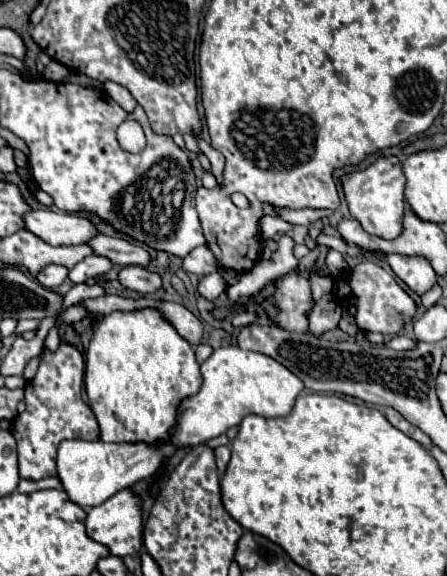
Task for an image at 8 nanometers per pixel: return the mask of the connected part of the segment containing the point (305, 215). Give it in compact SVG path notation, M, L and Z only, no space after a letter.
M274 208L274 212L286 220L288 224L302 224L302 226L310 226L314 220L320 220L322 216L330 216L332 212L320 212L320 210L310 210L310 208L302 208L302 210L290 210L290 208Z

